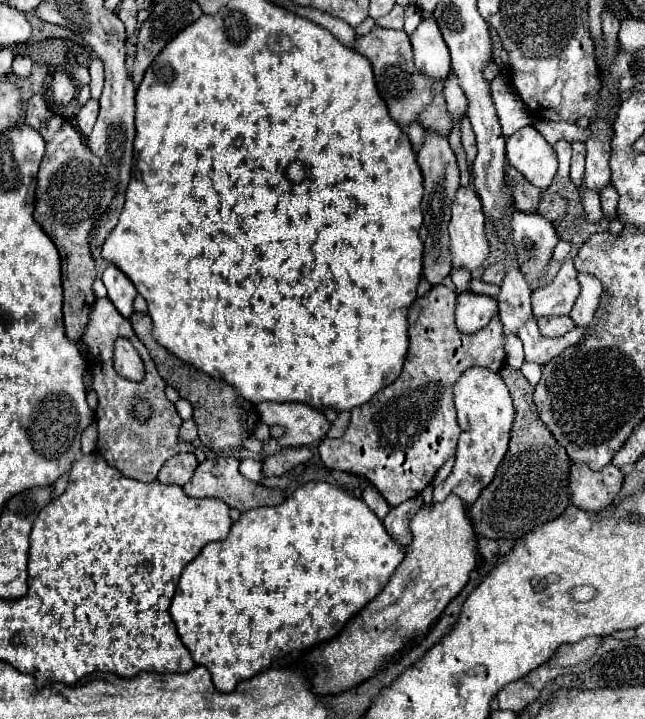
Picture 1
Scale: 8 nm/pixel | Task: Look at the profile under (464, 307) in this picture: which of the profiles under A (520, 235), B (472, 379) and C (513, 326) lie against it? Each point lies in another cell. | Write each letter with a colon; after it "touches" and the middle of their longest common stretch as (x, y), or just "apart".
A: apart
B: apart
C: touches (497, 306)

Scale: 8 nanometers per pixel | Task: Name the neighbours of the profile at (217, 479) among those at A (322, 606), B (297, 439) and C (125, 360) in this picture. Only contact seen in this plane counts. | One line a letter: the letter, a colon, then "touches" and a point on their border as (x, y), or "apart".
A: touches (264, 506)
B: apart
C: apart

